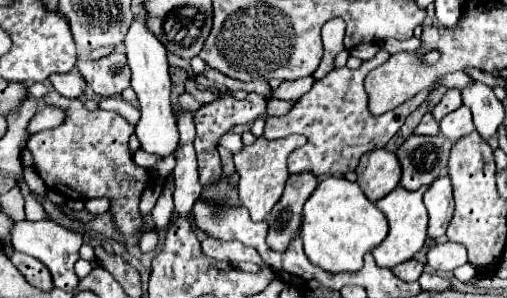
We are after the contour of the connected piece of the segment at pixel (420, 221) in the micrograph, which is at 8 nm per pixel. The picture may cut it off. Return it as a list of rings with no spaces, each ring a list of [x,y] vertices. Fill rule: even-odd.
[[[401,185],[395,187],[387,197],[383,197],[381,201],[377,201],[377,209],[387,217],[389,221],[389,233],[385,237],[385,241],[381,245],[377,245],[371,253],[375,257],[375,263],[379,267],[389,267],[393,269],[395,265],[399,263],[405,263],[409,261],[425,243],[425,237],[427,237],[427,209],[421,201],[423,193],[425,193],[427,187],[421,187],[417,191],[407,191],[403,189]]]

